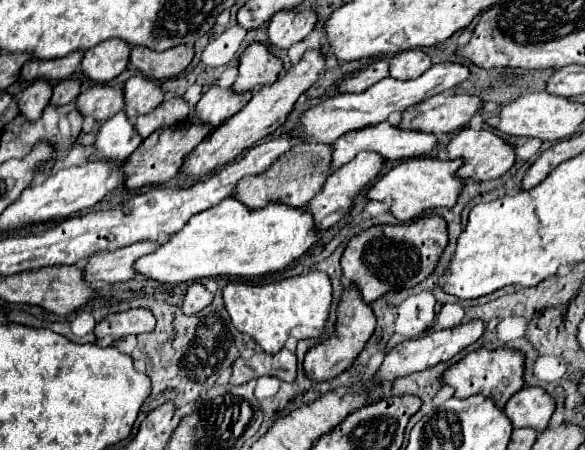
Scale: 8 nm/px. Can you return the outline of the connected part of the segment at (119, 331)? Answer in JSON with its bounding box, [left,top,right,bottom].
[95,309,155,339]

